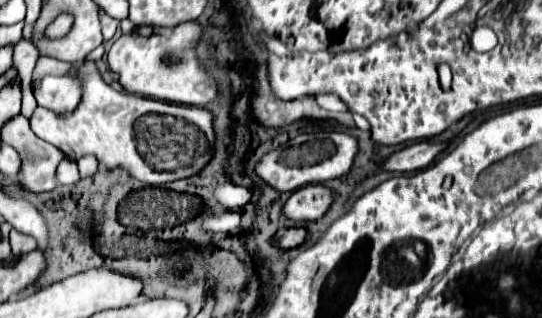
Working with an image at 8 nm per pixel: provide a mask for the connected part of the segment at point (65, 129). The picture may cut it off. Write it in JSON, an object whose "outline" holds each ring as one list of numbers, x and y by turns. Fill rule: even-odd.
{"outline":[[82,62,82,68,78,68,74,76,82,76,82,86,84,86,82,104,76,108,76,112,70,116,54,116,54,112,46,108,36,108,30,120,30,126,36,132,36,136,60,148,70,160,78,160,80,156,94,154,100,164,106,164,106,168,122,166,130,172,130,176,150,186,160,186,180,178,190,178,198,174,202,166,210,160,212,154,210,144,214,140,214,134,212,134,212,114,206,108,168,104,162,100,152,100,128,92,116,92,102,80,94,62]]}

